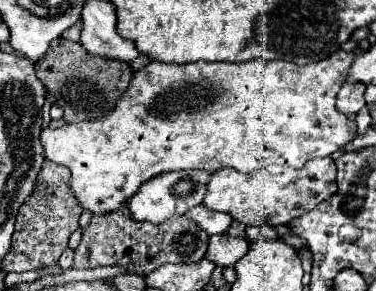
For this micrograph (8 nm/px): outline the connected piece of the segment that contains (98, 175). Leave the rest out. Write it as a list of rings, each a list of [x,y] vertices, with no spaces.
[[[344,50],[334,52],[330,58],[326,60],[318,60],[318,62],[310,62],[306,66],[298,66],[286,60],[268,60],[262,64],[262,60],[250,60],[244,64],[232,64],[232,62],[194,62],[194,64],[164,64],[164,62],[150,62],[148,66],[140,68],[134,72],[130,86],[124,90],[122,98],[116,102],[114,110],[110,114],[104,114],[102,118],[96,120],[86,120],[86,122],[78,122],[78,124],[64,124],[62,128],[44,128],[40,134],[40,142],[44,146],[46,158],[56,162],[56,164],[64,164],[70,168],[70,186],[78,198],[78,202],[82,204],[82,208],[88,208],[94,214],[106,214],[110,210],[116,210],[120,202],[126,202],[130,196],[134,196],[138,192],[138,188],[142,186],[142,182],[162,174],[162,172],[172,172],[172,170],[190,170],[190,168],[202,168],[202,170],[210,170],[216,172],[220,168],[236,168],[240,172],[252,172],[258,168],[266,168],[270,164],[282,164],[282,166],[292,166],[292,168],[302,168],[308,160],[312,158],[324,158],[324,156],[332,156],[338,150],[344,150],[344,146],[348,142],[352,142],[358,134],[358,124],[356,120],[352,120],[348,114],[340,112],[336,108],[336,94],[340,90],[340,86],[346,82],[348,72],[352,66],[352,56]]]

